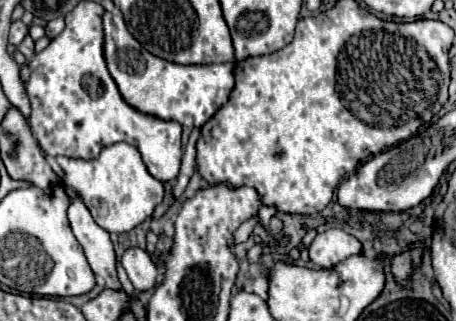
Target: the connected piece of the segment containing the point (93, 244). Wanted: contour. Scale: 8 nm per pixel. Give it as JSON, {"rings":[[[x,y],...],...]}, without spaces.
{"rings":[[[60,176],[60,182],[64,184],[66,196],[70,200],[70,206],[68,206],[70,226],[74,230],[76,240],[82,244],[82,248],[86,252],[86,258],[88,258],[92,272],[106,280],[106,288],[120,290],[122,286],[116,278],[116,256],[114,256],[110,234],[94,222],[90,210],[78,198],[76,190],[70,190],[70,186],[66,186],[62,176]]]}

